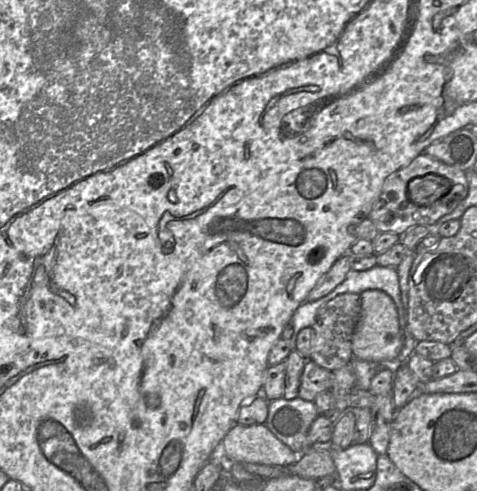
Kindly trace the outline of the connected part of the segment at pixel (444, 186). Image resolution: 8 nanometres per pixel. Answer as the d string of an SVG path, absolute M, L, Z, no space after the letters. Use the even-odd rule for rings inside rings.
M426 174L409 181L407 197L418 206L428 206L445 195L449 189L450 182L445 177Z

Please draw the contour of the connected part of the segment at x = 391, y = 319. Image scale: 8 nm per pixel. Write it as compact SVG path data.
M380 290L360 294L361 313L352 339L353 360L373 362L381 367L394 367L404 344L397 308L389 295Z

